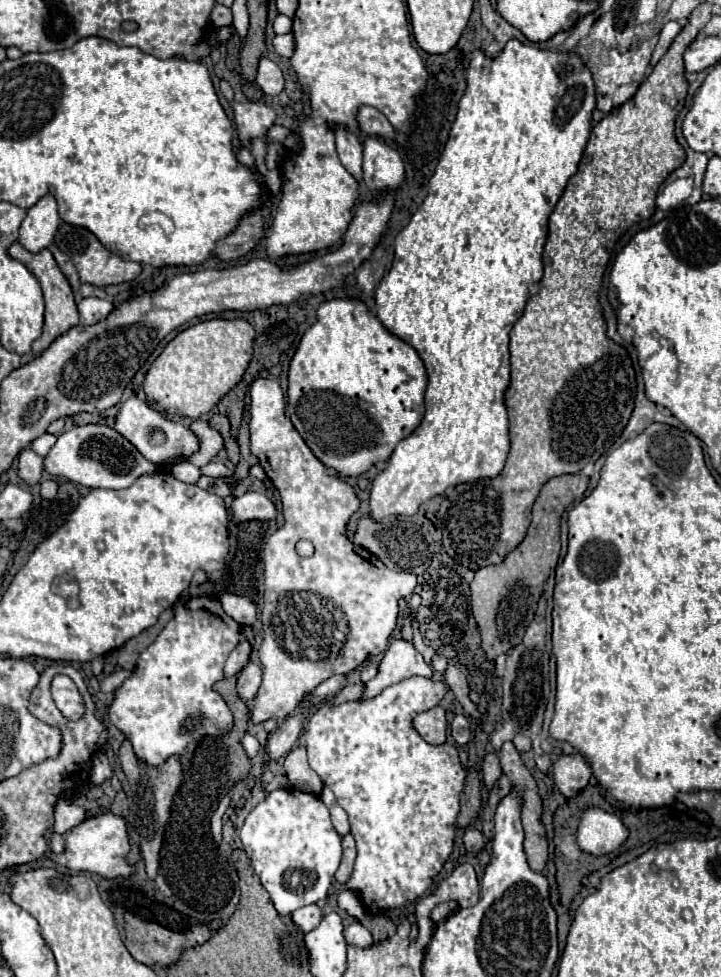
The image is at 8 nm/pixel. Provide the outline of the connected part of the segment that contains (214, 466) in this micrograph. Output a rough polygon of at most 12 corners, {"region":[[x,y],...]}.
{"region":[[219,461],[201,467],[209,477],[231,477],[233,469]]}

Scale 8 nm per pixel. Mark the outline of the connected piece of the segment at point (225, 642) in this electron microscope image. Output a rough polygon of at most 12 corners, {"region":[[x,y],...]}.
{"region":[[211,595],[173,619],[109,721],[161,767],[233,729],[213,683],[241,625]]}

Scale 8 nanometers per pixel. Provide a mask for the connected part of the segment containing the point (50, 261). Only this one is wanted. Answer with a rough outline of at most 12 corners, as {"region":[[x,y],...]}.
{"region":[[19,243],[9,255],[41,283],[45,325],[31,353],[43,353],[79,323],[73,289],[49,249]]}

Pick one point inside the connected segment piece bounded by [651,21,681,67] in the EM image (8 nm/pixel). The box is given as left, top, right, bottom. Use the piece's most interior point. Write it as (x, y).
(671, 30)

